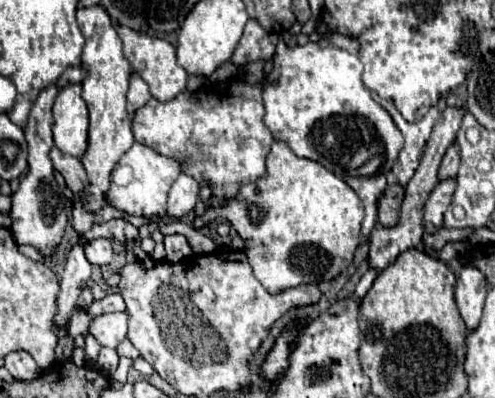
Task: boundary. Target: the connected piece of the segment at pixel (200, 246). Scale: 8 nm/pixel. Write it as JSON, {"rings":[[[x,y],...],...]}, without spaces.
{"rings":[[[180,221],[167,222],[164,228],[162,228],[161,225],[160,231],[164,236],[168,235],[168,233],[179,233],[184,235],[195,255],[213,253],[217,248],[210,237],[201,234],[190,225]]]}

